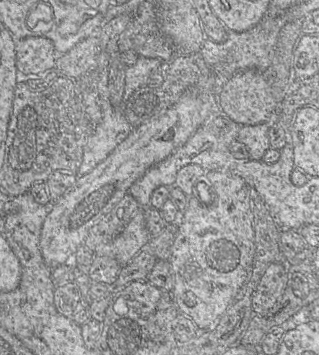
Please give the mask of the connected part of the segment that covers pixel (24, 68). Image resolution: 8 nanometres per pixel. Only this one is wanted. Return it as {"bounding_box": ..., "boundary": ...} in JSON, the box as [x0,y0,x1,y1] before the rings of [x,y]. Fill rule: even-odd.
{"bounding_box":[16,36,58,75],"boundary":[[[29,36],[16,41],[16,67],[19,75],[43,74],[57,66],[58,53],[51,39]]]}

